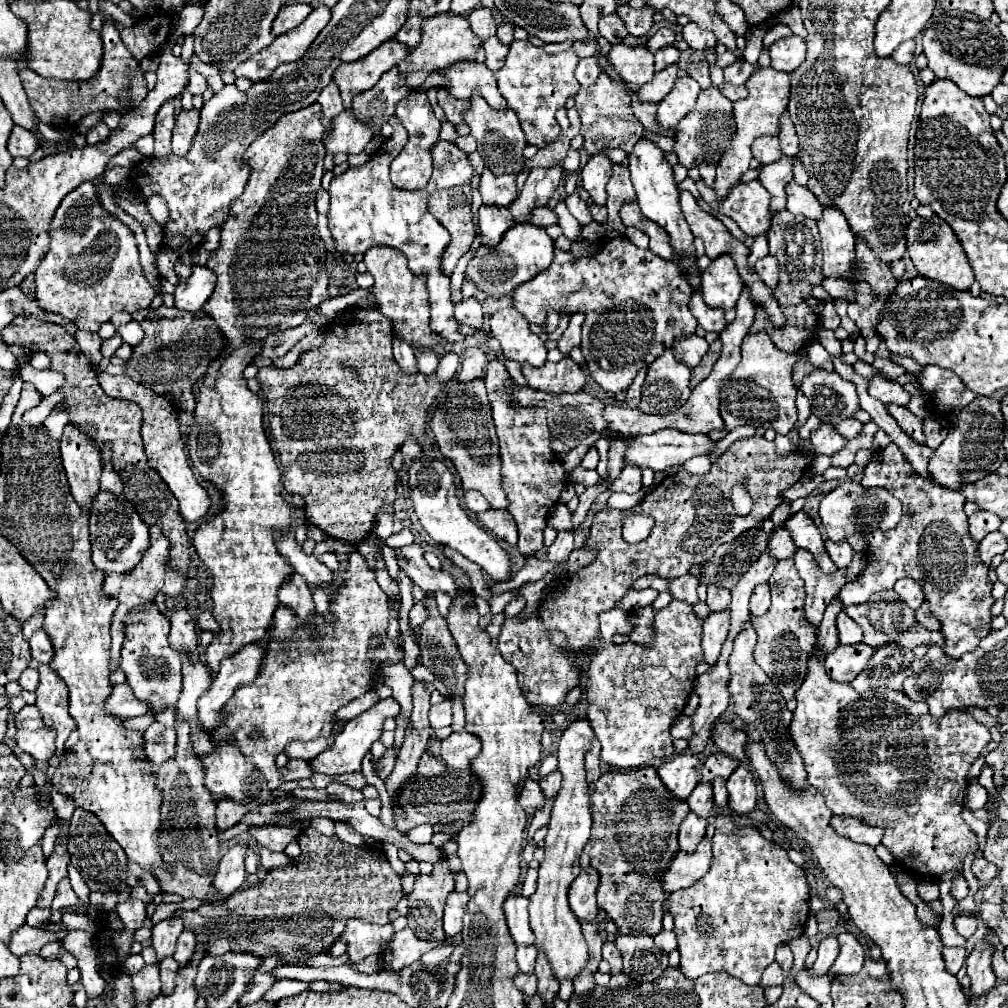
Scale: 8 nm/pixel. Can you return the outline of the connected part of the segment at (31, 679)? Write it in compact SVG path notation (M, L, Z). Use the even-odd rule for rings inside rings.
M26 668L26 670L22 672L22 676L20 676L20 686L22 686L24 690L34 692L34 690L36 690L36 686L38 686L38 670Z

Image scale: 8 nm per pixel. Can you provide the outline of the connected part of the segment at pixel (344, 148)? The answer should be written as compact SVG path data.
M344 110L340 116L336 116L336 122L332 124L332 132L324 138L326 150L330 154L336 152L348 152L348 154L360 154L364 146L378 134L380 130L360 122L350 110Z

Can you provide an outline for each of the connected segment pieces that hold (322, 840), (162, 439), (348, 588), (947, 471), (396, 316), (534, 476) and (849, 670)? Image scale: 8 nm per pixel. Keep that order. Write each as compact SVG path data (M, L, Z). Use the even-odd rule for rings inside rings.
M306 828L298 836L298 844L302 848L300 858L288 862L282 868L276 868L272 876L276 876L276 884L256 884L246 890L234 892L226 904L202 904L192 912L178 912L184 920L184 926L196 932L196 938L210 944L212 954L224 952L254 952L264 956L270 950L270 956L280 956L284 964L302 966L310 954L328 952L332 944L340 938L350 918L358 918L364 922L385 925L388 912L396 908L396 904L406 896L400 886L400 876L392 870L386 854L382 850L368 850L344 844L340 838L328 838L316 832L314 828Z
M98 372L98 382L100 382L102 390L106 392L106 396L136 402L140 406L140 410L142 410L142 430L140 432L142 432L144 452L148 456L148 464L160 474L160 478L166 482L166 486L176 496L176 500L180 504L182 518L186 522L202 520L206 516L208 508L210 508L210 498L208 498L206 490L196 482L196 478L192 474L192 468L188 464L186 444L184 444L180 424L178 424L178 418L176 418L178 416L176 406L166 396L160 396L160 394L152 392L150 388L144 388L144 386L136 384L128 376L110 376L106 372Z
M360 552L350 554L344 586L332 590L330 612L336 618L334 622L318 614L314 620L302 622L292 608L282 604L276 608L260 664L262 672L234 692L226 704L226 724L216 732L216 740L230 740L234 736L244 756L260 768L272 790L280 784L280 770L274 758L286 744L292 740L328 738L336 724L336 710L368 692L368 684L376 678L382 664L404 660L402 648L386 636L388 598ZM316 634L320 642L316 642ZM372 638L380 638L380 642L372 644Z
M978 396L968 408L964 408L956 422L950 426L946 440L934 450L932 458L928 460L928 474L930 478L948 488L960 490L964 484L974 484L988 474L996 472L1004 462L1004 420L1000 412L1000 402L988 396Z
M376 246L370 248L364 254L364 262L368 266L368 272L374 276L376 284L372 288L372 294L378 302L378 312L388 316L394 324L394 332L398 332L404 342L408 342L414 348L440 348L440 338L430 328L430 304L428 304L428 290L426 290L426 276L412 274L404 254L396 252L388 246Z
M492 356L484 372L484 384L488 388L488 398L492 406L492 418L500 442L500 462L502 462L502 488L508 498L508 512L518 524L518 550L522 556L534 556L544 548L542 532L546 528L546 518L558 504L560 492L566 486L566 472L560 460L554 456L550 442L552 434L546 424L544 408L518 406L510 398L514 382L506 370L504 360Z
M850 644L850 646L838 646L834 652L830 652L824 660L826 672L834 682L852 682L864 668L866 662L874 650L866 644Z

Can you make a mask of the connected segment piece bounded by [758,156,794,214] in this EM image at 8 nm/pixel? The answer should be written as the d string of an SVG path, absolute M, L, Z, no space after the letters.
M782 156L778 162L772 162L772 164L766 164L760 172L760 182L764 184L764 188L770 192L772 196L772 202L770 202L770 208L772 208L772 214L778 212L780 208L786 208L786 192L784 192L784 184L788 180L792 180L792 164L794 164L794 158L790 156Z

